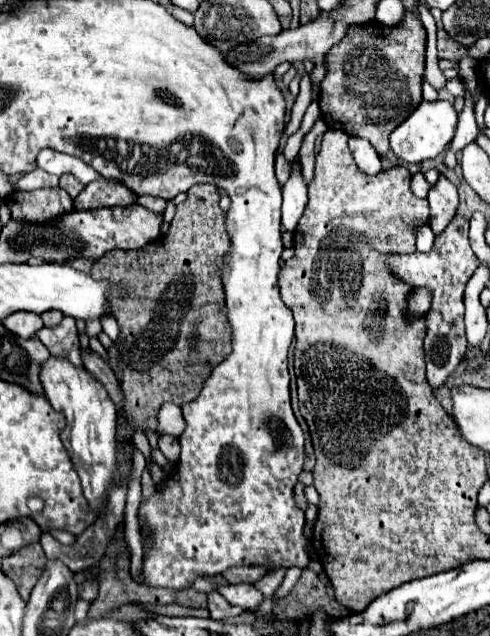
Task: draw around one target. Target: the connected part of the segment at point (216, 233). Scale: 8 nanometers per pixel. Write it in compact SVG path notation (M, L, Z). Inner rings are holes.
M193 185L189 189L189 199L177 205L175 219L171 223L171 231L135 251L109 251L101 259L93 263L93 277L111 277L111 281L129 281L129 301L125 305L117 305L117 323L121 327L121 341L113 345L109 351L111 367L121 383L125 393L125 417L129 427L117 427L117 481L121 481L121 473L131 471L131 463L125 463L121 453L121 443L127 437L133 437L135 427L155 429L157 427L157 411L163 403L171 401L183 405L193 401L201 391L201 385L209 377L211 369L219 365L231 349L231 329L225 317L225 293L221 285L221 257L229 251L229 237L225 233L225 213L219 207L219 193L215 185Z

